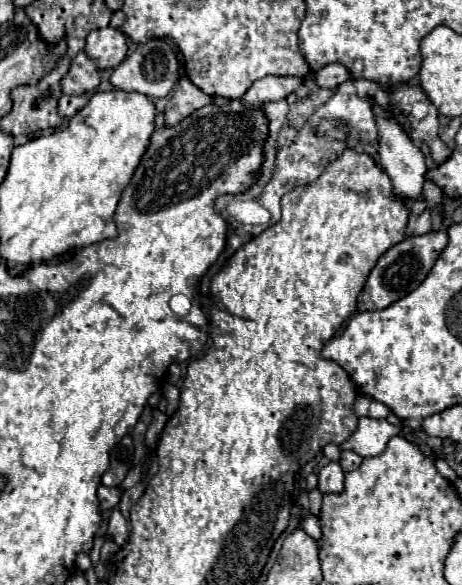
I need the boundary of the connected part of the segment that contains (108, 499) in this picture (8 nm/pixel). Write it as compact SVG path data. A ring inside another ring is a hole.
M99 486L99 504L101 510L113 510L121 500L121 490L119 488L107 488Z

